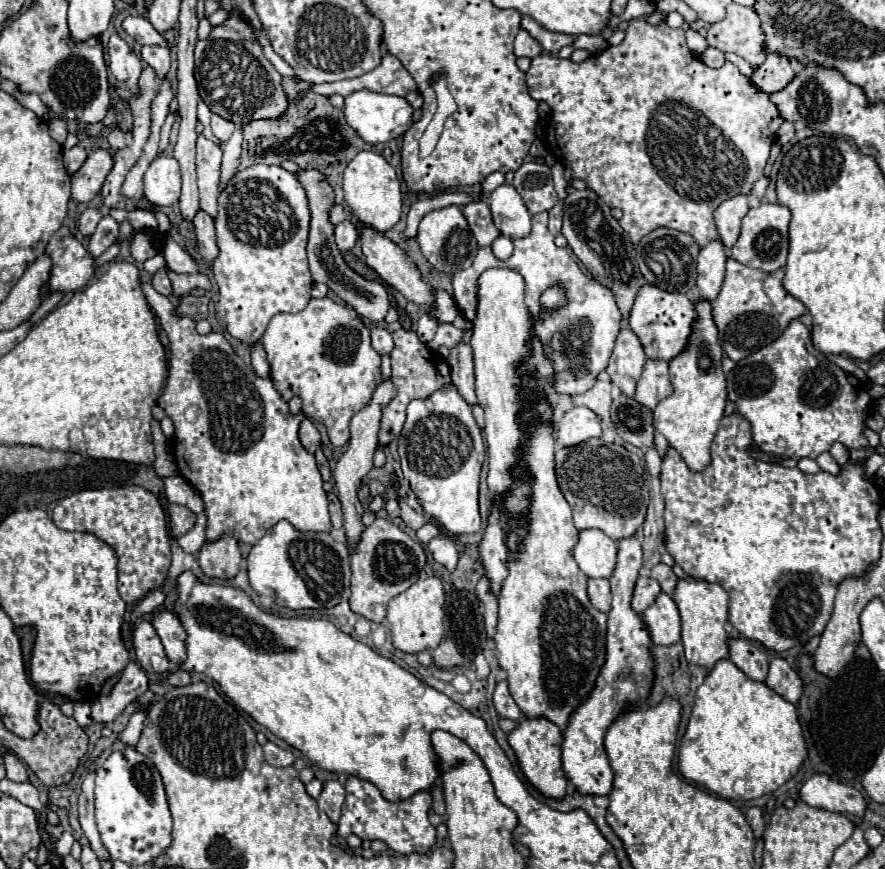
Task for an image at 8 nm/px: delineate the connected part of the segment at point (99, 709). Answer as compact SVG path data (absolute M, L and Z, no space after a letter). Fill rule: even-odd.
M130 662L122 678L114 684L112 692L108 696L98 696L92 706L92 718L98 724L110 724L116 716L124 712L124 708L134 702L138 696L142 696L148 690L148 676L146 672L136 664Z

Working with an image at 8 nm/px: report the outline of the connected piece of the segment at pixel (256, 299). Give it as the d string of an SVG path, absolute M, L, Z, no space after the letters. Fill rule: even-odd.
M252 164L234 174L228 180L218 198L218 218L216 218L216 238L220 254L212 266L214 280L218 284L218 316L226 324L228 332L246 342L254 344L266 330L270 318L278 312L300 312L310 302L312 276L308 272L306 260L306 240L308 240L308 200L304 188L294 174L282 166Z

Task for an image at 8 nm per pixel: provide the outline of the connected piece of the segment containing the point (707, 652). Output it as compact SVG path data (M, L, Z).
M680 580L672 598L678 604L682 618L682 644L686 660L710 670L718 660L728 658L728 634L724 630L728 622L728 592L712 582Z

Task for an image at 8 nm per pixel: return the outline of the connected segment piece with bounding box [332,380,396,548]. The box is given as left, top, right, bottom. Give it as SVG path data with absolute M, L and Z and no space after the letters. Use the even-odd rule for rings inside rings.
M386 380L386 382L382 382L382 384L376 388L376 392L374 392L370 404L368 404L364 410L360 410L358 414L354 414L354 418L352 418L352 422L350 422L350 432L352 432L352 436L350 436L350 442L348 442L348 450L346 450L346 452L342 454L342 458L336 462L336 468L334 468L334 472L332 472L332 478L334 478L336 488L338 488L338 500L342 502L342 508L344 508L344 530L346 530L346 538L348 538L348 546L350 546L350 548L358 546L360 536L362 536L362 532L366 530L366 526L364 526L364 522L362 522L364 508L362 508L362 504L360 504L360 500L358 500L358 490L360 490L362 478L364 478L364 476L370 472L370 468L374 466L372 456L374 456L374 452L376 452L376 448L378 448L378 430L380 430L382 406L388 404L388 400L392 400L394 394L396 394L396 390L394 390L392 380Z

